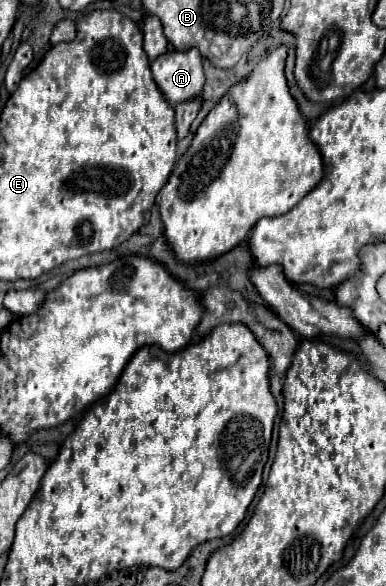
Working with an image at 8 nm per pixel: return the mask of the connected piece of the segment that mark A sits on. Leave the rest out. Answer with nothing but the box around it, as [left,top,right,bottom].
[151,48,203,106]

